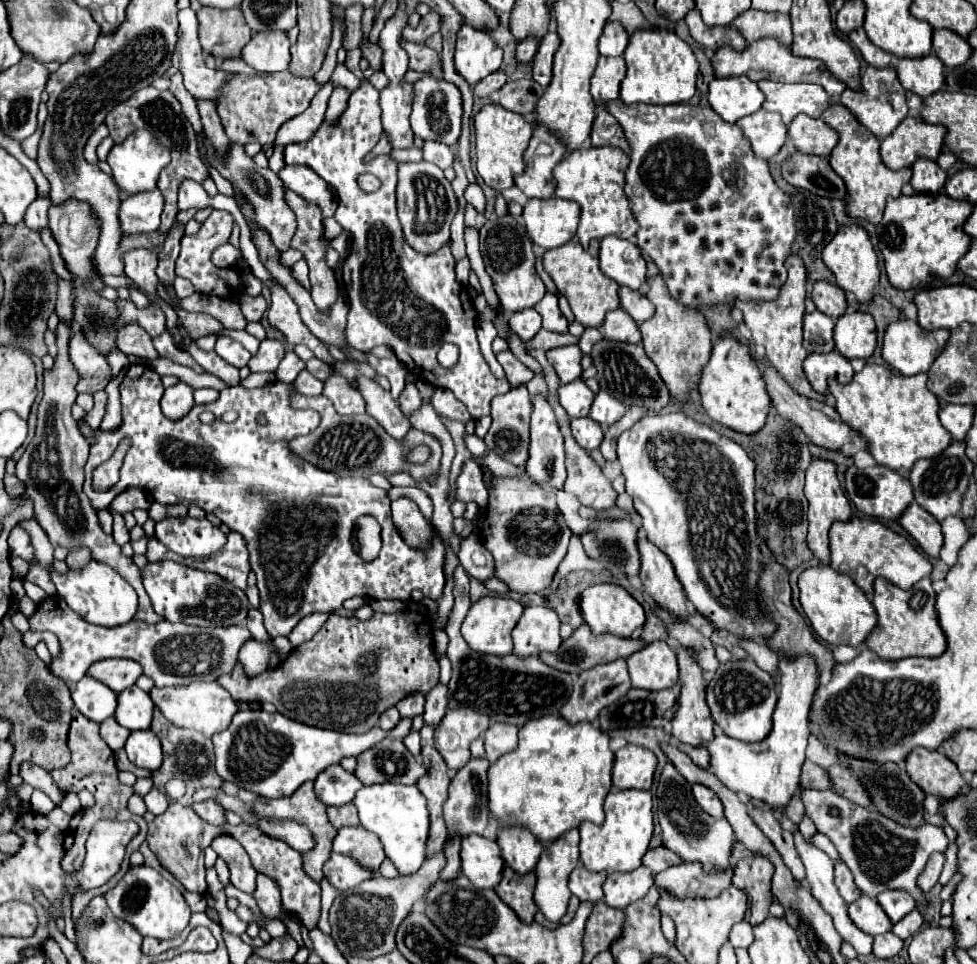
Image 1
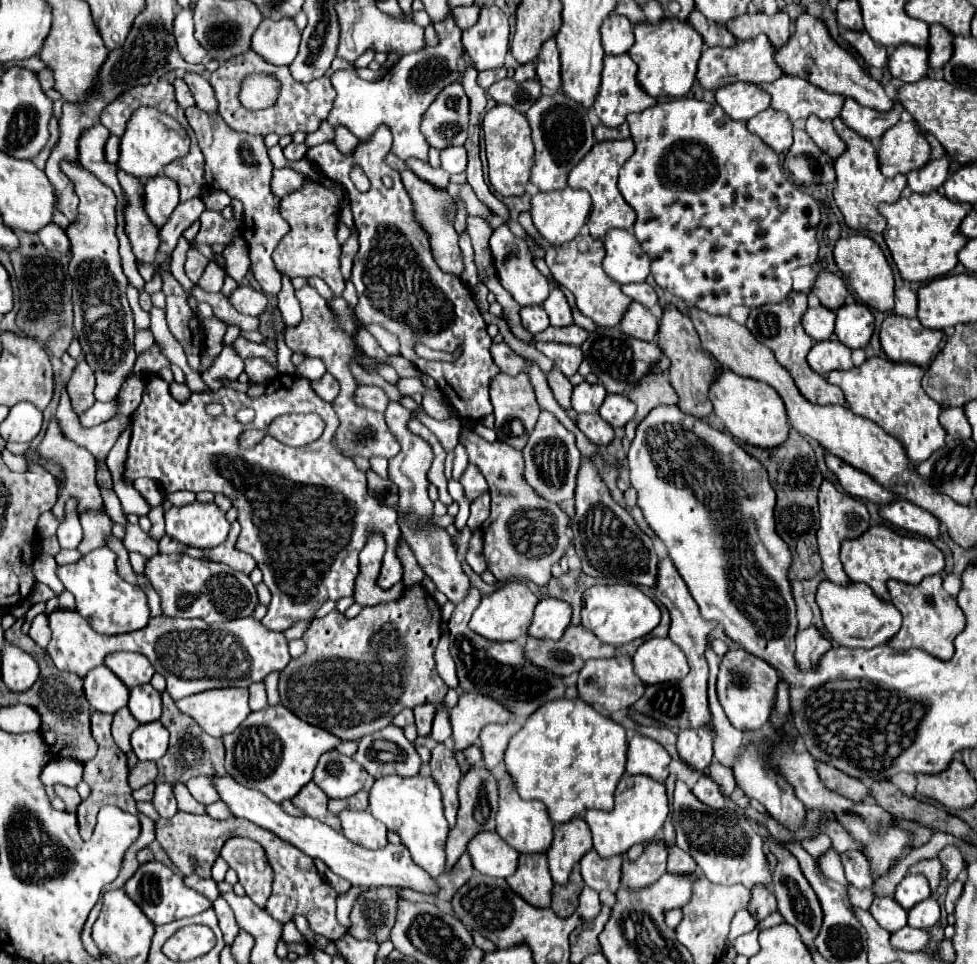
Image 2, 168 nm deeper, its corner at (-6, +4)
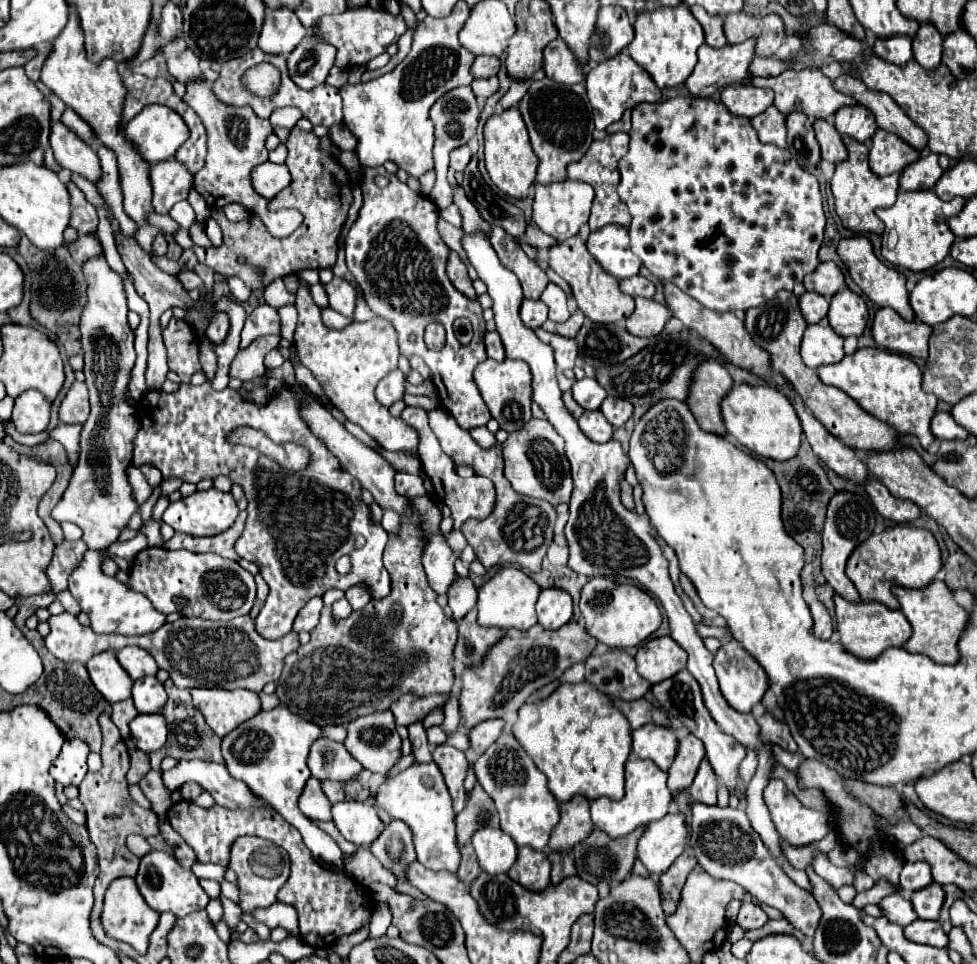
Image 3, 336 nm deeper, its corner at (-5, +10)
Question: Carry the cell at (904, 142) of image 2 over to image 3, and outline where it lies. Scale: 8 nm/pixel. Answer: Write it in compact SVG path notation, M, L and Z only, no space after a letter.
M876 130L870 146L870 168L878 176L890 176L902 172L910 162L916 162L920 152L906 144L902 138L886 130Z

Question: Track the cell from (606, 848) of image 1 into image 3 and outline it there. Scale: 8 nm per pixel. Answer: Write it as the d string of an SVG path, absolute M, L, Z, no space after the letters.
M628 760L626 762L626 794L622 800L614 802L610 798L598 798L590 804L592 822L598 830L606 832L610 838L622 838L630 832L634 832L640 826L646 826L652 820L660 820L668 814L672 802L672 792L666 786L666 772L658 770L654 762L646 760Z

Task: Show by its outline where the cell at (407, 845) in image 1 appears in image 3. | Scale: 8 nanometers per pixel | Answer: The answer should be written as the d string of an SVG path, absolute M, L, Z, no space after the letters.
M434 762L414 764L408 770L386 778L376 792L376 802L382 810L390 814L390 818L402 820L410 826L414 834L418 862L422 862L430 870L446 870L446 872L458 870L460 848L456 844L456 832L454 832L454 810L446 784L442 782L442 774L438 766L434 766Z

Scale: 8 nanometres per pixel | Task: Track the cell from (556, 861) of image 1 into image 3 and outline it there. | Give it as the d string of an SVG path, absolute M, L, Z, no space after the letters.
M574 796L570 802L564 802L560 806L560 822L552 830L548 848L554 848L554 852L568 852L586 840L594 830L588 808L590 802L582 796Z

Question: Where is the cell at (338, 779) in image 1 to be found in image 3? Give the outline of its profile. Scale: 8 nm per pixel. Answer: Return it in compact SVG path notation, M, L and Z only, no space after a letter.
M318 738L308 756L308 768L314 778L332 780L332 782L348 782L356 778L364 768L358 764L346 750L344 744L338 744L328 738Z

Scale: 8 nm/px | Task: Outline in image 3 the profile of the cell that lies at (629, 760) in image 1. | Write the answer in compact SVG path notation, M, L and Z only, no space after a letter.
M646 724L632 732L632 756L652 760L660 770L668 770L676 756L676 736L670 728Z

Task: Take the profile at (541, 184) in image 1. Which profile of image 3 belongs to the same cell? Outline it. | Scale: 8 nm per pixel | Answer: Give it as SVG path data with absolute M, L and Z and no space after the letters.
M536 78L526 92L526 96L518 102L518 110L526 122L532 150L538 156L538 184L562 182L566 178L566 166L578 158L582 158L592 144L592 106L586 96L584 84L562 86L552 82L550 78Z

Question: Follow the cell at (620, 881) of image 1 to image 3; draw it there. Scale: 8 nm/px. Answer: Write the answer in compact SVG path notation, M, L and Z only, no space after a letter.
M678 812L650 822L638 840L638 858L652 876L660 876L686 850L688 830L686 820Z

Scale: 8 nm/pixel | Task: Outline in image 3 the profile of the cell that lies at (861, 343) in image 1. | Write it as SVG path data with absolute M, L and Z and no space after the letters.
M848 288L838 292L830 302L828 320L836 334L844 338L860 336L868 322L868 308L866 308L864 298Z

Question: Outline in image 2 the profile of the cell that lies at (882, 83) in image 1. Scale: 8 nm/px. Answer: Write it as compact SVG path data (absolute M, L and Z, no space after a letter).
M847 98L839 116L843 124L847 124L847 128L853 128L859 136L867 140L879 140L885 134L885 130L899 122L901 112L903 108L899 102L895 102L895 108L891 112L877 112Z

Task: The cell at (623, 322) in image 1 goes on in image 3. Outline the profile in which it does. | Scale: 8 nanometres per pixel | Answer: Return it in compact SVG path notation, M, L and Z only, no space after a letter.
M636 298L636 308L626 318L626 330L634 336L644 336L644 338L658 336L670 318L672 312L668 310L668 306L648 298Z

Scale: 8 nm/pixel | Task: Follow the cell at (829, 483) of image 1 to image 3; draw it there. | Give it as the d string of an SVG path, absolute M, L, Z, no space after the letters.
M836 492L830 502L828 502L828 510L826 510L826 522L824 522L824 532L822 532L822 544L824 544L824 552L822 552L822 574L828 580L828 584L834 588L834 592L838 592L842 598L856 602L860 598L858 590L854 588L854 584L850 582L850 578L844 574L844 566L848 560L848 554L860 544L864 542L874 530L874 506L868 498L854 494L854 492Z

